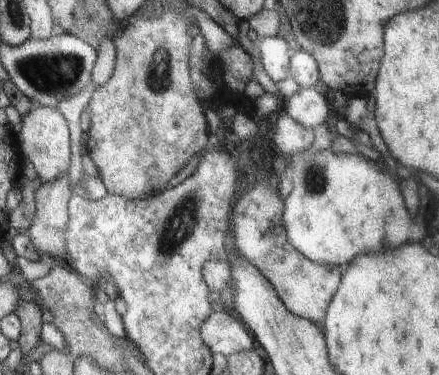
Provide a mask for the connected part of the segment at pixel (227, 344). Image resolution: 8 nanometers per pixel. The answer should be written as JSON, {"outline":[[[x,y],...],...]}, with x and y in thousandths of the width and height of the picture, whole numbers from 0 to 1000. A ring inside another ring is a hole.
{"outline":[[[510,827],[485,829],[460,872],[465,912],[476,931],[506,949],[522,952],[533,933],[576,931],[576,904],[544,848],[517,837]]]}

